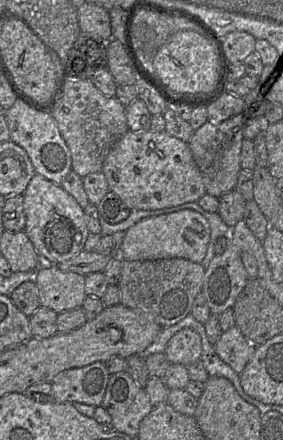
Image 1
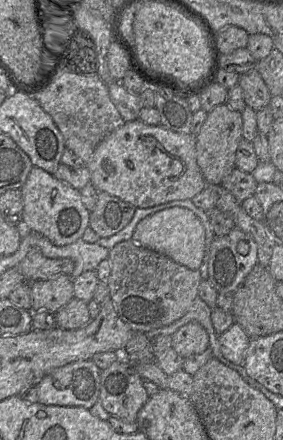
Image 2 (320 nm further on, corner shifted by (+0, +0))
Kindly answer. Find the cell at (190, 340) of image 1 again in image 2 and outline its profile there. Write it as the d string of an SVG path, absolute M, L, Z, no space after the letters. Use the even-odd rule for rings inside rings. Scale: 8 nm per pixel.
M189 322L172 335L172 349L182 358L199 354L209 348L207 331L197 322Z

